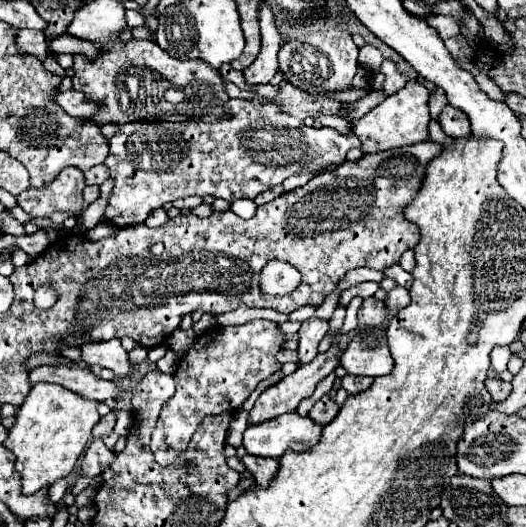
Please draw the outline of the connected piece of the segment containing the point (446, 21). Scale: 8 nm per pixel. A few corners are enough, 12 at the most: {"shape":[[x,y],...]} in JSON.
{"shape":[[427,18],[443,40],[461,34],[461,18]]}

